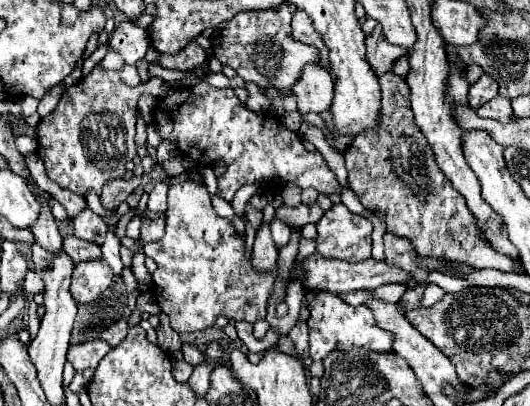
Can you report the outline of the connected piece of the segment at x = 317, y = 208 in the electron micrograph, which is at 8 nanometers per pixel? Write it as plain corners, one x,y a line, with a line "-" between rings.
319,195
317,197
317,201
315,203
311,203
311,205
297,205
297,207
289,207
287,205
281,205
281,207
277,207
277,211
275,211
275,217
279,219
279,221
283,221
285,225
289,225
289,227
303,227
303,225
307,225
307,223
317,223
319,219
321,219
321,215
323,215
323,211
325,209
329,209
333,203
331,203
331,199
329,199
329,195

